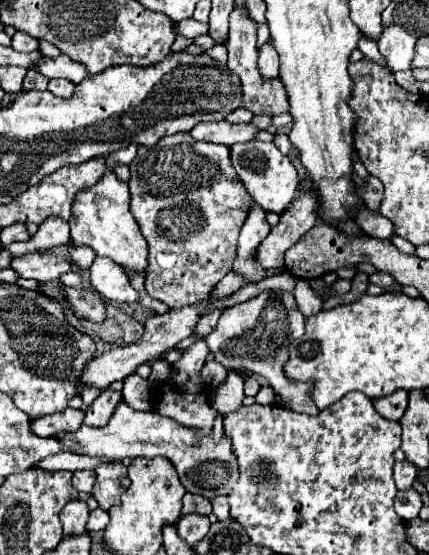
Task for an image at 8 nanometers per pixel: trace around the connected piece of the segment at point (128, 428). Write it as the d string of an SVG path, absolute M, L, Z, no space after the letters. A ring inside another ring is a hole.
M121 402L115 408L111 420L105 426L95 428L83 422L79 430L57 434L55 438L59 440L63 452L73 452L79 456L97 456L97 458L103 456L109 462L123 462L125 458L137 458L137 456L143 458L163 456L175 466L185 490L201 494L207 500L215 496L227 496L239 478L235 456L231 454L229 448L231 442L227 436L219 444L215 444L213 438L203 438L203 442L199 442L195 434L191 434L191 430L183 430L183 426L171 422L171 418L155 414L153 410L149 412L133 410L125 402Z

